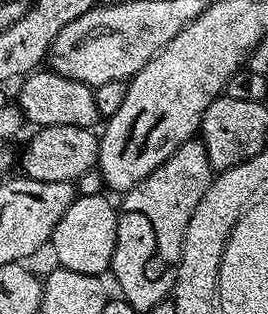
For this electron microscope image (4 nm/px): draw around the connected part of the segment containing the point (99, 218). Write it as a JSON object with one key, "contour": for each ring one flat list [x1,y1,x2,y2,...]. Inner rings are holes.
{"contour":[[106,193,97,196,76,196,73,204,61,216,57,228,51,233,49,250,55,253,60,267,82,274,103,276,111,269,113,252,117,248,117,220,119,212,116,203,107,199]]}

